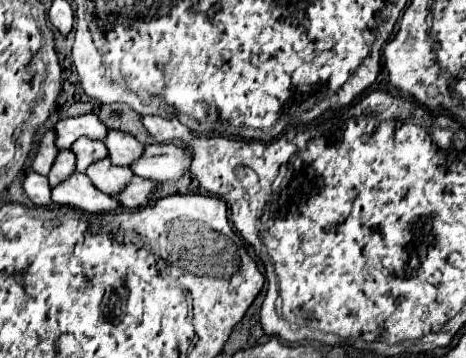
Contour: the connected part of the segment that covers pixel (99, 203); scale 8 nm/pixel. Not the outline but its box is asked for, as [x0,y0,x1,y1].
[51,172,119,214]

